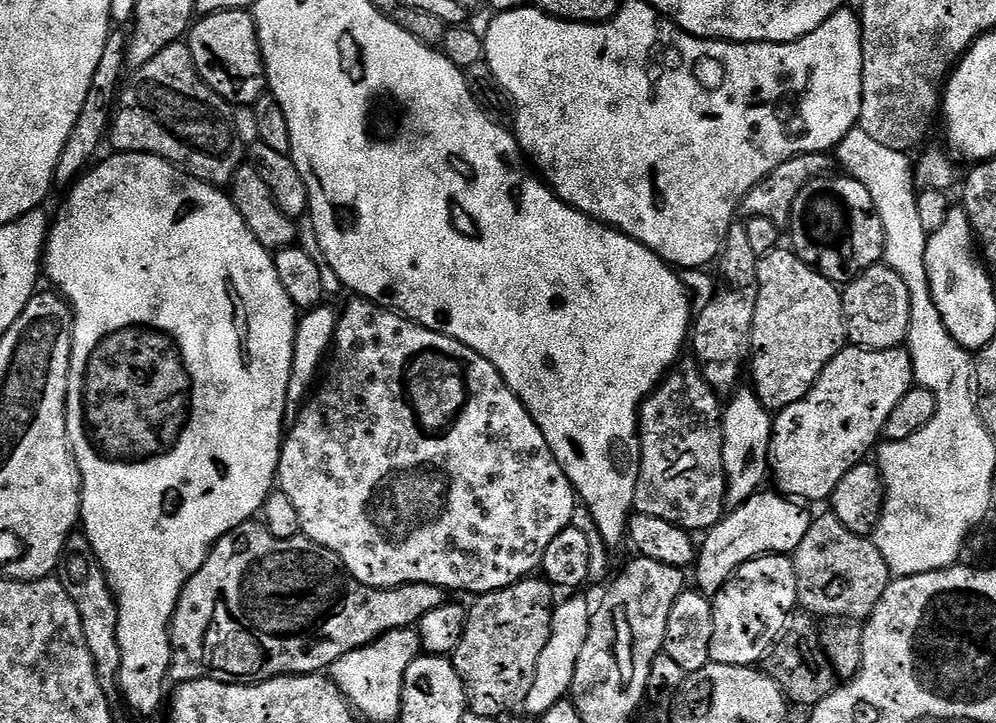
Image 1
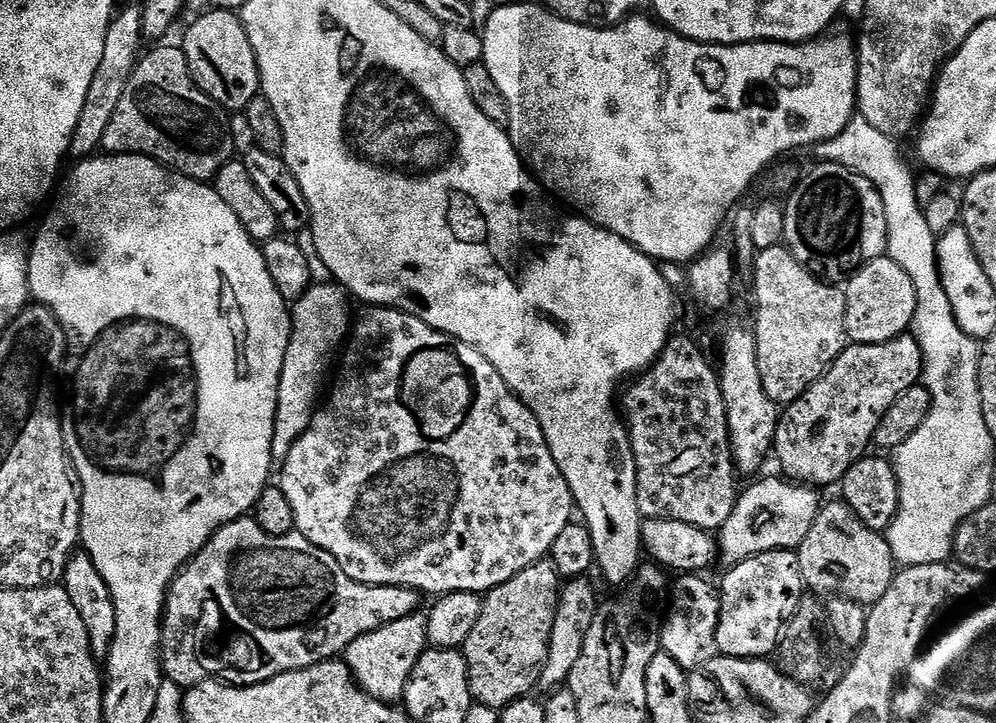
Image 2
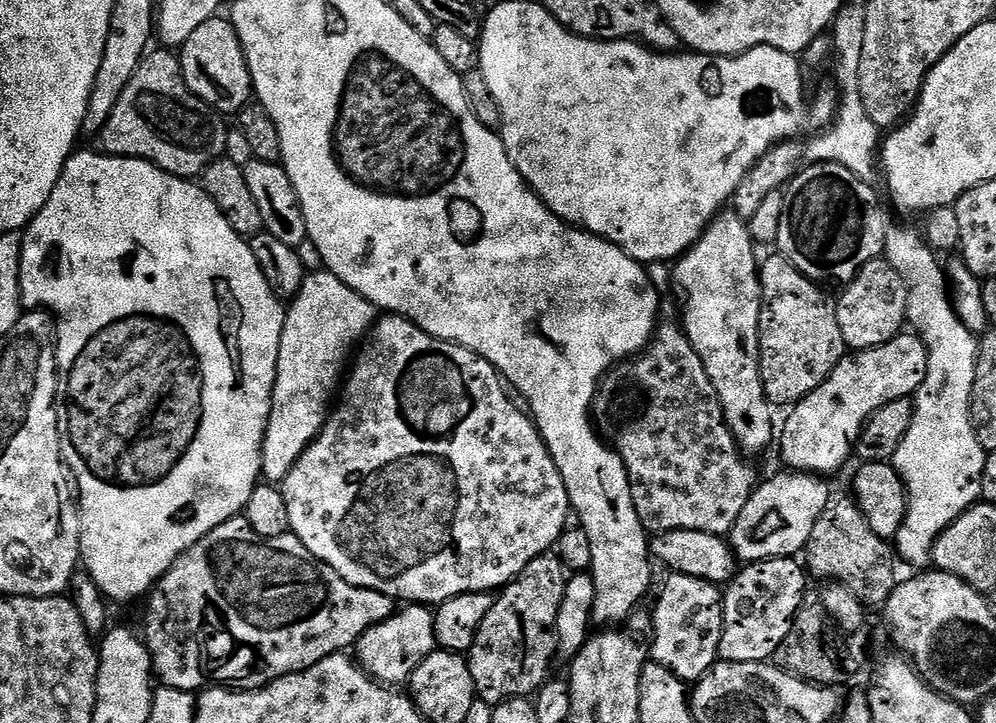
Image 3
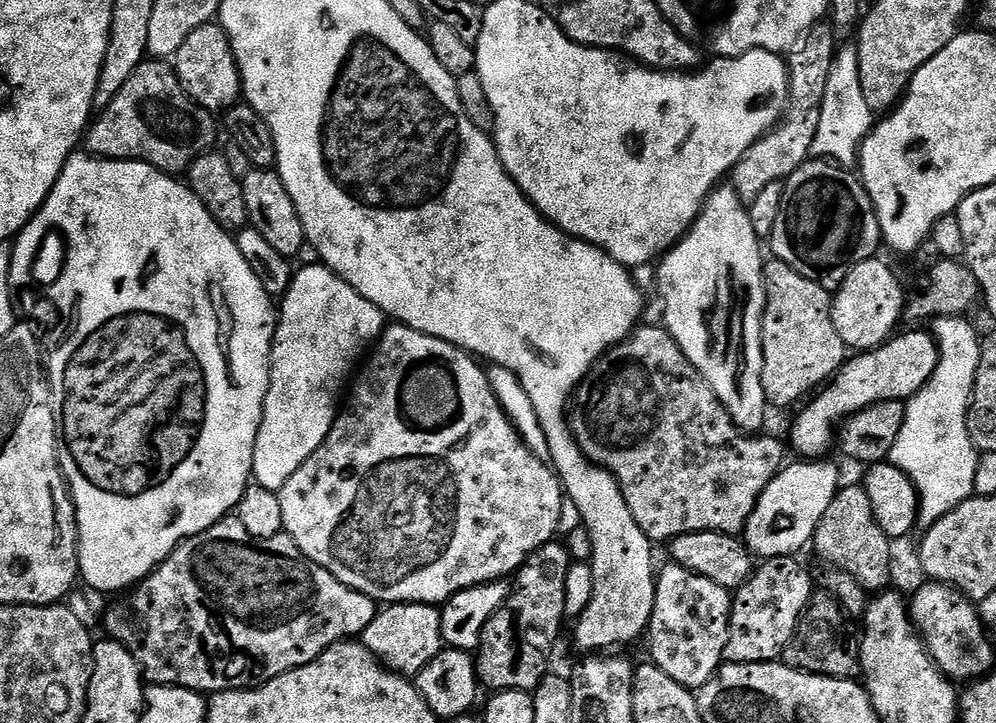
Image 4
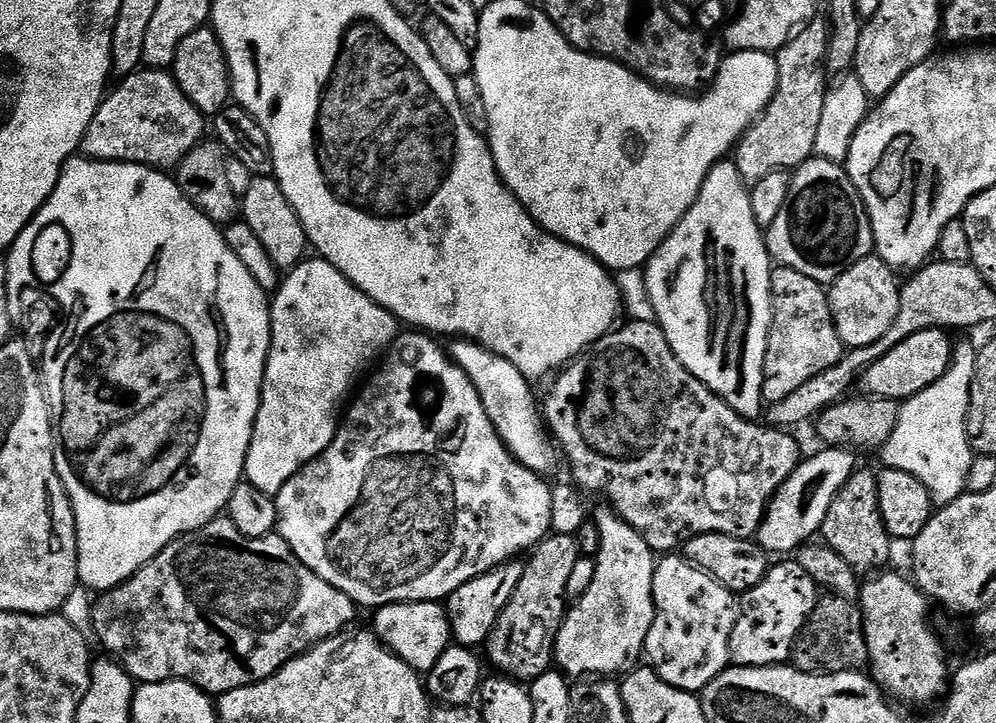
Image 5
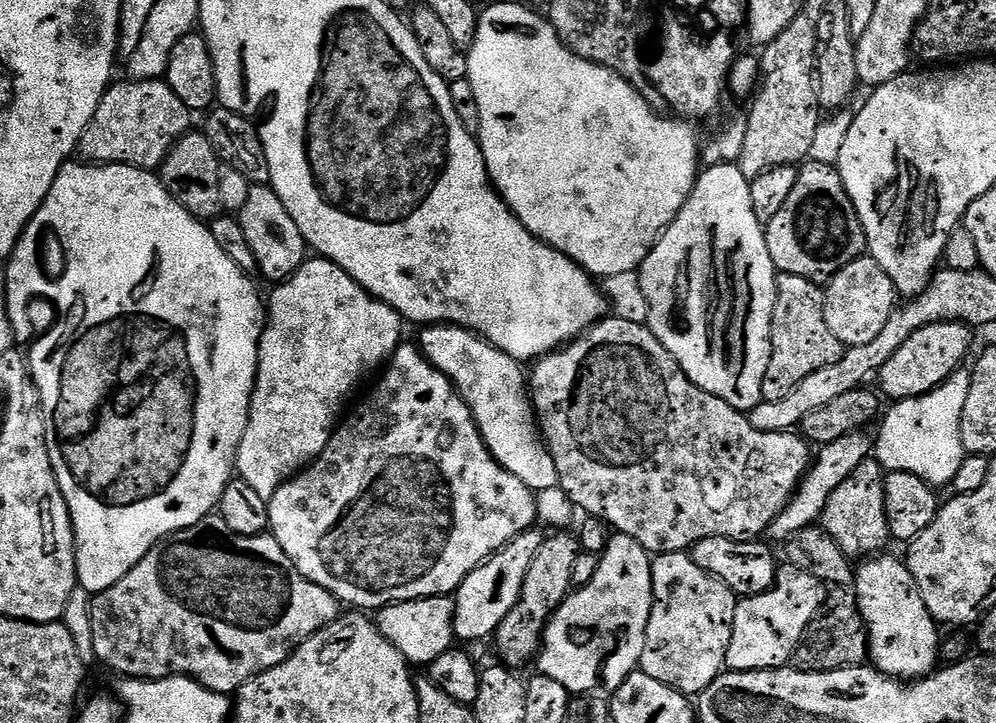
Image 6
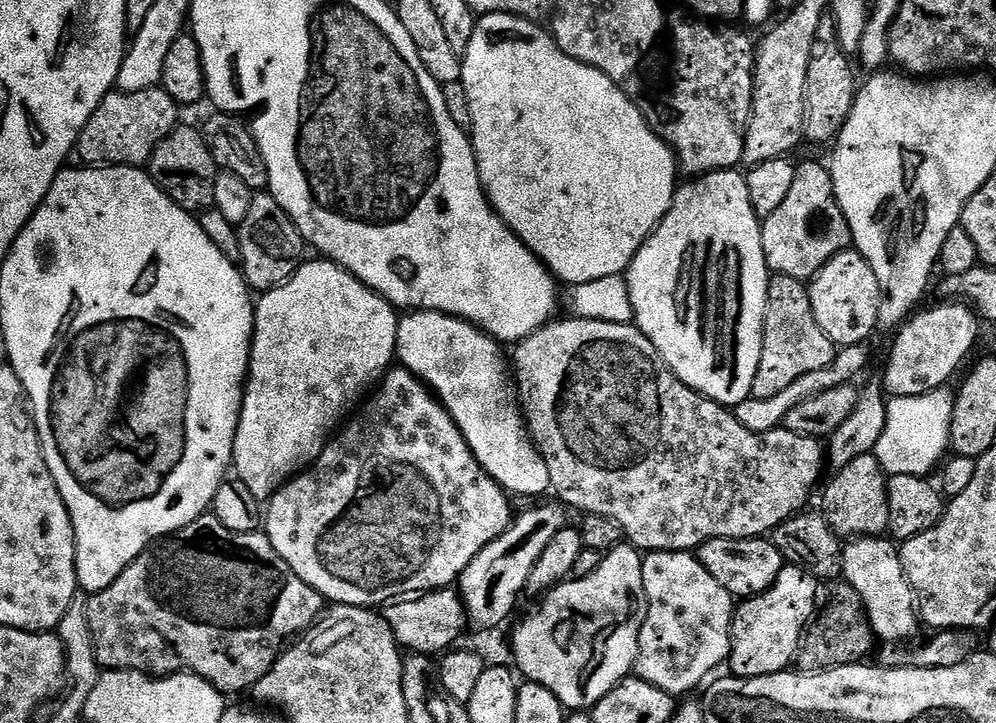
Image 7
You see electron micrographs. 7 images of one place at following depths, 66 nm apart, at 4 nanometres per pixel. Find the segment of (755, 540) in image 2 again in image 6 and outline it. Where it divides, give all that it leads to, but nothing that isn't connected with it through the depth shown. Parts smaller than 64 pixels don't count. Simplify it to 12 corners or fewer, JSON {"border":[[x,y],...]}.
{"border":[[851,432],[819,449],[770,536],[786,542],[813,527],[874,440]]}

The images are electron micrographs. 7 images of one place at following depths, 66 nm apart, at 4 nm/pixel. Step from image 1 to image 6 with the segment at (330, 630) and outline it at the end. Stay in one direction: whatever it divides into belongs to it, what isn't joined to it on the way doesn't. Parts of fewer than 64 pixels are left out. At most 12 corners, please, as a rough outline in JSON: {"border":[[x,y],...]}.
{"border":[[218,514],[91,597],[96,660],[235,694],[342,615]]}

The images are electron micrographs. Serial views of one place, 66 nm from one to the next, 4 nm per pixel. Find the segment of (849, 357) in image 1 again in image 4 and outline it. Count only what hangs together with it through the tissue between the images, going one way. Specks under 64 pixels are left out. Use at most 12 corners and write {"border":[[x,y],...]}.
{"border":[[935,336],[853,355],[799,409],[792,444],[824,458],[849,416],[909,401],[934,374]]}

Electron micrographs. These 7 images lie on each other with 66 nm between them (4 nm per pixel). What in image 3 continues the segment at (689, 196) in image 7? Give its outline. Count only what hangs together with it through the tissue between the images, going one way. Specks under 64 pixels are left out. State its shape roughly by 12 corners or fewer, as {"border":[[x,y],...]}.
{"border":[[721,214],[675,261],[684,335],[741,453],[773,443],[760,273]]}

